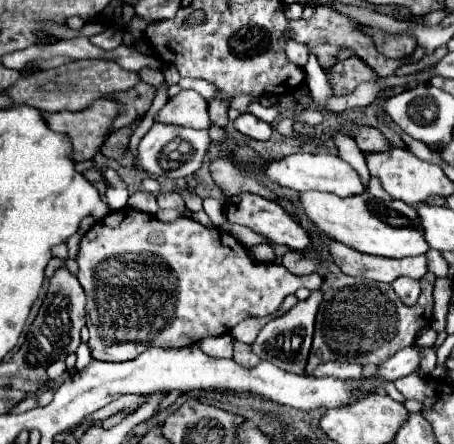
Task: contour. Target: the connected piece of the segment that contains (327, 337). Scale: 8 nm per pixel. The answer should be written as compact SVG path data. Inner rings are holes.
M427 272L421 282L421 296L415 306L405 306L393 288L383 282L373 282L367 278L351 278L351 276L335 276L325 274L323 276L323 302L317 312L315 320L315 338L313 338L313 352L309 354L307 372L315 370L315 366L321 366L329 360L341 360L341 362L357 362L357 364L379 364L387 358L391 358L401 348L415 342L415 336L421 328L431 324L431 310L433 310L433 284L435 274ZM425 310L427 310L427 322L425 322ZM337 322L349 322L349 324L337 324Z

